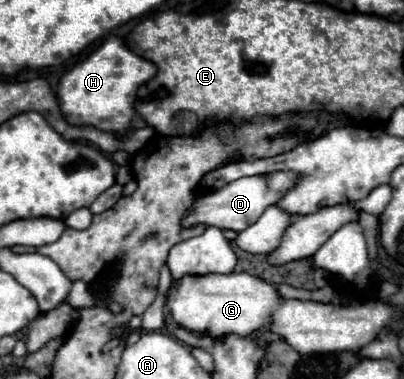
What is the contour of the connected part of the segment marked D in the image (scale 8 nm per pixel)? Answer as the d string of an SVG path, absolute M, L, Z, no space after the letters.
M275 172L275 174L267 174L267 176L239 178L239 180L231 182L229 186L223 186L221 190L197 196L193 206L185 212L181 226L191 228L197 224L205 224L205 226L217 226L221 230L241 232L243 228L251 226L263 214L265 208L273 206L295 184L295 178L297 176L293 172Z

